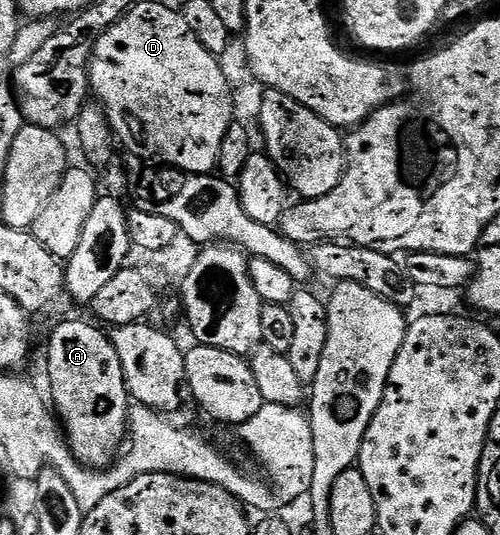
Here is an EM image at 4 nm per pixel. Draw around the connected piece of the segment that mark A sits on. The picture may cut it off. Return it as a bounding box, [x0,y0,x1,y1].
[48,320,130,470]

